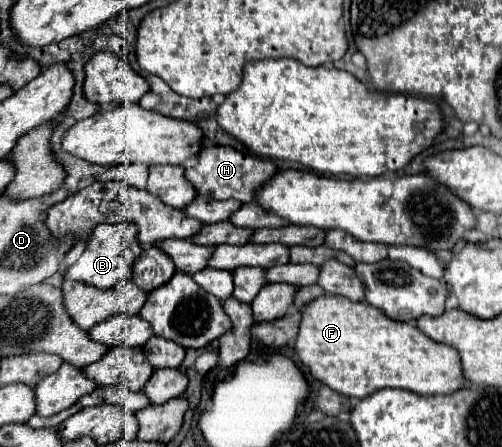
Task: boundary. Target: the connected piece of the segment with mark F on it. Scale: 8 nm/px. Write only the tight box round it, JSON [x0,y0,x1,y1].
[295,296,463,398]

